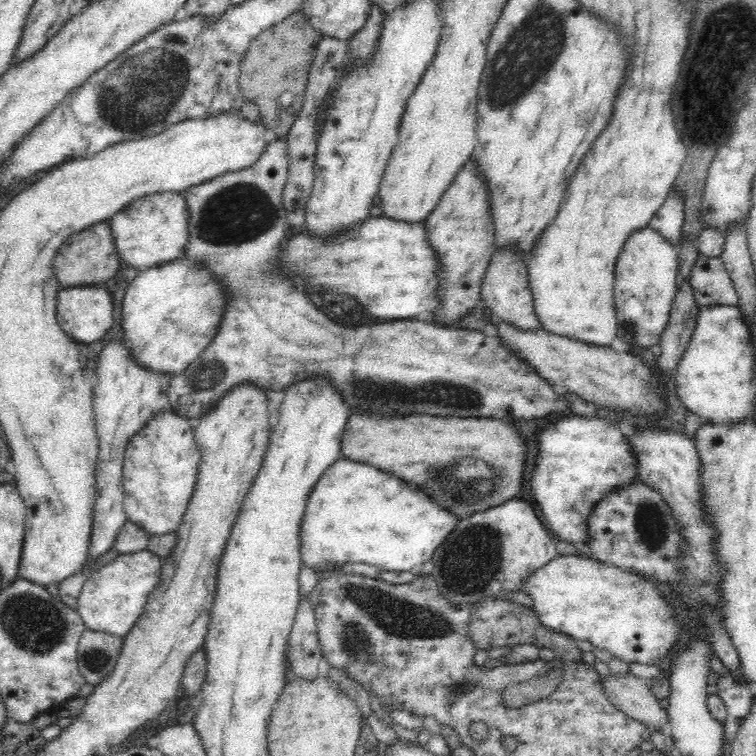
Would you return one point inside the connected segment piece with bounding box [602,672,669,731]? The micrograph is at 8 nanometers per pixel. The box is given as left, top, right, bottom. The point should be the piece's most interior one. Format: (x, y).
(631, 695)

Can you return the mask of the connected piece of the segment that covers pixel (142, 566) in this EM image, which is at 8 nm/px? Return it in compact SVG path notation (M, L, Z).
M144 549L140 552L118 555L113 562L92 573L81 589L77 600L78 615L86 629L106 631L123 637L140 619L150 592L160 580L163 559Z

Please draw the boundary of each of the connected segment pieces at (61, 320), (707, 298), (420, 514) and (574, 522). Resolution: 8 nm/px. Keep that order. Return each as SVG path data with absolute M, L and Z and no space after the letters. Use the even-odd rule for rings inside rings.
M92 285L61 288L56 300L56 320L62 331L76 344L78 342L90 344L100 340L112 328L115 316L112 314L112 308L114 308L112 296L106 287Z
M699 253L690 270L688 281L698 306L736 306L739 302L735 286L720 256L707 257Z
M340 457L324 470L323 476L304 502L304 516L300 524L300 566L318 572L346 562L375 566L378 570L409 571L432 558L433 552L444 542L460 518L436 505L424 490L405 484L376 467Z
M570 416L558 422L552 422L535 432L537 453L533 464L532 476L526 481L530 485L530 494L540 508L546 520L548 530L557 541L584 542L586 540L586 520L600 496L616 491L621 485L628 485L637 478L636 455L626 441L626 434L616 424L608 424L600 418Z

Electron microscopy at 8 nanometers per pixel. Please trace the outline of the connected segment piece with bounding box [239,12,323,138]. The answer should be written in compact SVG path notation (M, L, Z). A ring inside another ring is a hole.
M295 12L266 31L262 31L244 53L240 63L239 87L244 100L251 100L259 108L259 116L271 137L286 137L299 115L308 84L318 43L323 34L316 30L301 13ZM290 91L293 101L288 107L280 108L278 97Z

